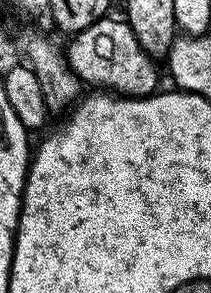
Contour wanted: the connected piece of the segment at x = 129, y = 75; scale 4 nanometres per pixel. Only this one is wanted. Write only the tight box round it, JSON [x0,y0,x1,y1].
[66,17,161,97]

